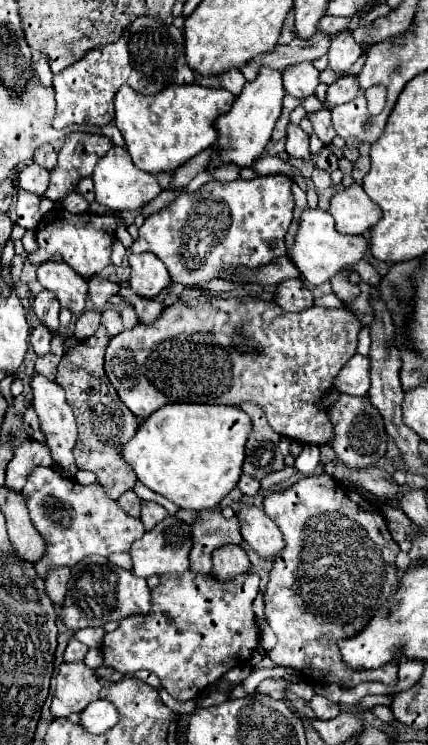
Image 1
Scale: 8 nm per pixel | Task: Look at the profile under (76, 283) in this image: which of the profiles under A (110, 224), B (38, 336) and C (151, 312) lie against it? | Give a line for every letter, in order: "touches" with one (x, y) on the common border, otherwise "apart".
A: touches (74, 270)
B: apart
C: apart

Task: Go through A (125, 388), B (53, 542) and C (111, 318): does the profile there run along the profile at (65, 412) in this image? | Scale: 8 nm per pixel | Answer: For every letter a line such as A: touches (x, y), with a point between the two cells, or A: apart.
A: apart
B: touches (62, 475)
C: apart

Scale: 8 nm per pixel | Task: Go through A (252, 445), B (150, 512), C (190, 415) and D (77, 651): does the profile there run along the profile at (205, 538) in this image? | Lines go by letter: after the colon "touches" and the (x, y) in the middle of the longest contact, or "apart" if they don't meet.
A: apart
B: apart
C: touches (205, 508)
D: apart

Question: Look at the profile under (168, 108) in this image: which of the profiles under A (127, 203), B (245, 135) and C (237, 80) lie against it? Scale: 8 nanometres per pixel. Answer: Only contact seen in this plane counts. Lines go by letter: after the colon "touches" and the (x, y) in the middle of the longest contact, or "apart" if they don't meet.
A: touches (135, 165)
B: touches (218, 118)
C: touches (216, 87)

